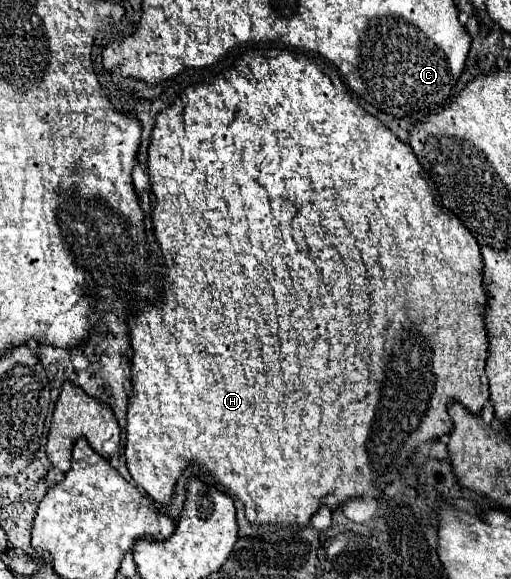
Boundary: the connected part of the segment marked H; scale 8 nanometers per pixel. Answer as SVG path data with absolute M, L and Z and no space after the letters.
M248 47L244 49L242 57L234 63L232 71L224 71L220 77L212 79L210 83L200 83L194 87L188 87L172 107L166 111L158 113L156 117L156 127L152 133L152 143L148 149L148 169L150 169L150 183L152 183L152 193L156 197L156 207L152 211L152 221L154 221L154 235L160 243L164 261L166 261L166 277L164 277L164 299L160 303L150 305L138 305L138 315L130 317L130 337L132 337L132 385L134 385L134 395L130 397L128 405L128 425L126 425L126 465L130 469L132 479L136 485L140 485L154 501L160 505L170 505L174 487L178 477L184 473L192 463L194 473L206 473L214 477L224 491L234 497L238 497L244 503L246 519L252 525L266 525L266 523L290 523L290 525L300 525L306 527L310 525L310 519L322 505L328 509L338 509L346 501L354 497L372 497L378 499L386 479L382 479L390 469L402 467L402 463L408 461L408 457L418 449L422 443L438 441L442 435L452 433L454 423L448 415L448 405L458 401L462 403L470 413L478 415L482 413L484 405L488 403L488 377L484 373L486 359L488 359L488 329L484 323L484 313L488 307L488 293L482 283L482 253L476 243L476 239L470 235L470 231L460 223L460 219L444 209L440 205L438 189L436 185L426 177L428 173L422 169L418 163L416 155L412 153L412 147L402 143L398 137L394 137L376 117L366 113L352 97L346 93L344 83L340 81L338 73L326 75L312 59L294 53L290 49L278 49L278 47Z

